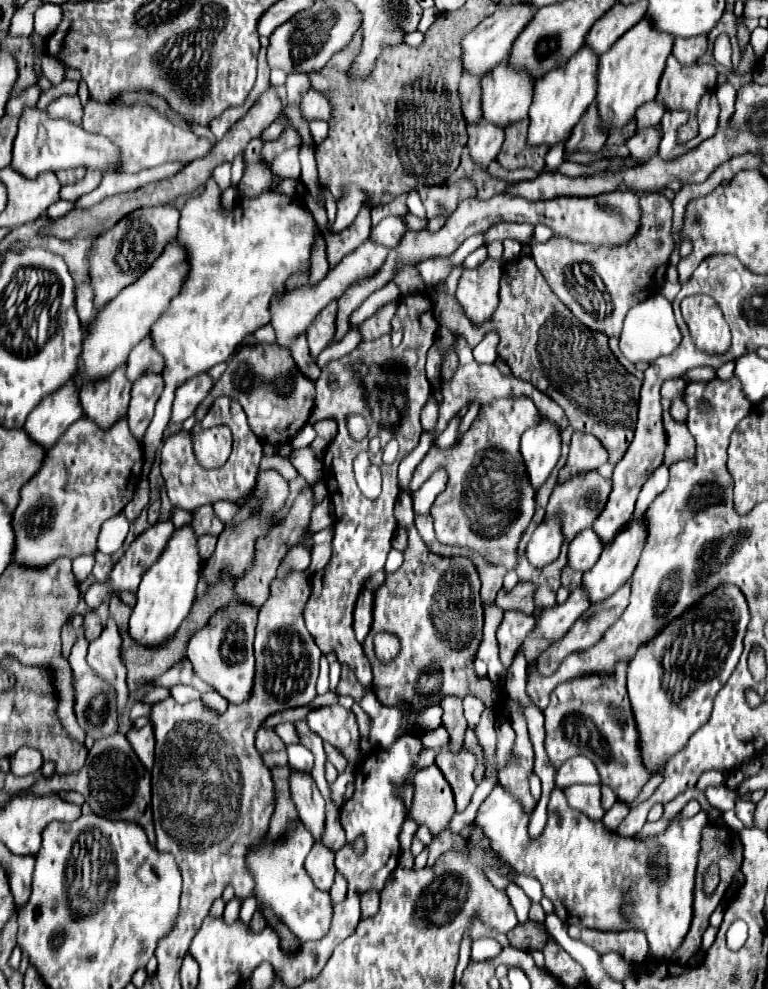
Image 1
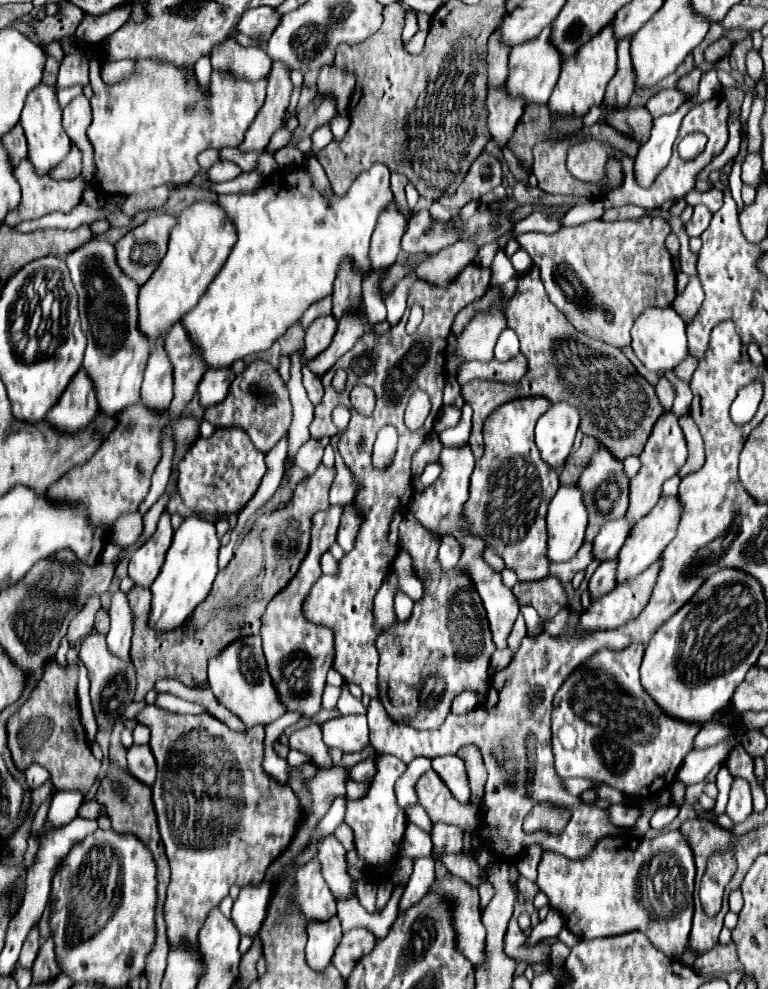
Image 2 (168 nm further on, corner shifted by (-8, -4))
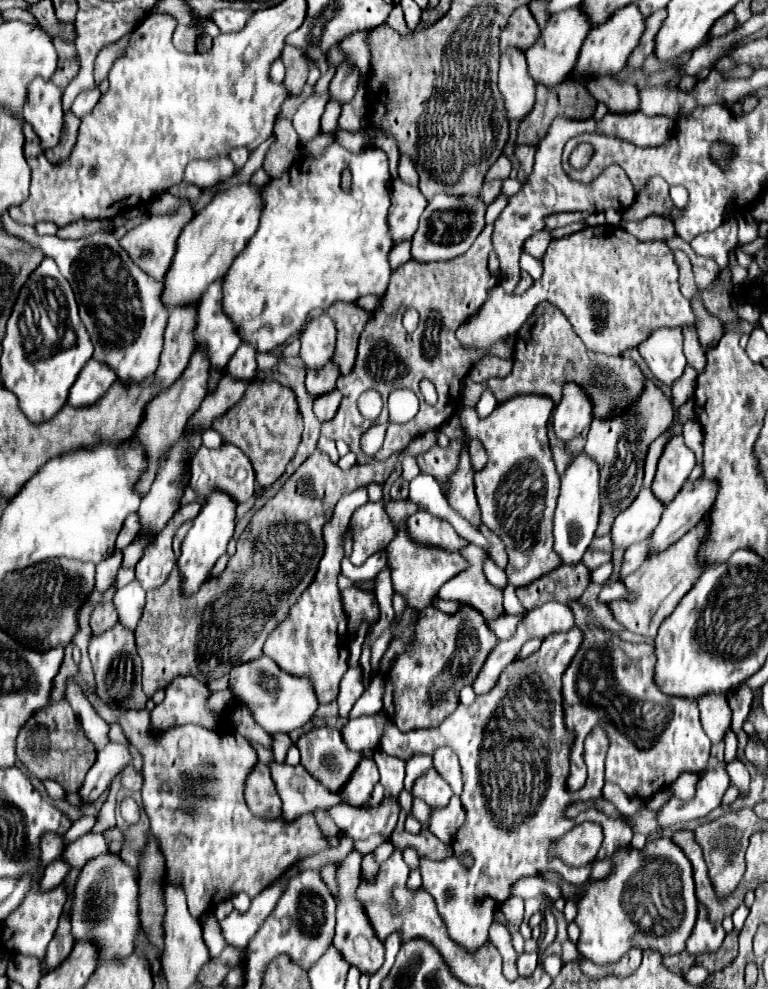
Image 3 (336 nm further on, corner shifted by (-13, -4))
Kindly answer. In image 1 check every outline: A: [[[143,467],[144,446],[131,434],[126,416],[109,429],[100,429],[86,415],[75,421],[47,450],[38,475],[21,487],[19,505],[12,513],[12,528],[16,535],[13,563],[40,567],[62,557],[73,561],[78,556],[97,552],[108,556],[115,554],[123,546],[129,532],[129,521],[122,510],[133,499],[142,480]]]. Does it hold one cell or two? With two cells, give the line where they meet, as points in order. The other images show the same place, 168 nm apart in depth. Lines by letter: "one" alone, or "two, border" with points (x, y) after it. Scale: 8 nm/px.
A: two, border (121, 511), (110, 517), (101, 526), (96, 538), (97, 551)

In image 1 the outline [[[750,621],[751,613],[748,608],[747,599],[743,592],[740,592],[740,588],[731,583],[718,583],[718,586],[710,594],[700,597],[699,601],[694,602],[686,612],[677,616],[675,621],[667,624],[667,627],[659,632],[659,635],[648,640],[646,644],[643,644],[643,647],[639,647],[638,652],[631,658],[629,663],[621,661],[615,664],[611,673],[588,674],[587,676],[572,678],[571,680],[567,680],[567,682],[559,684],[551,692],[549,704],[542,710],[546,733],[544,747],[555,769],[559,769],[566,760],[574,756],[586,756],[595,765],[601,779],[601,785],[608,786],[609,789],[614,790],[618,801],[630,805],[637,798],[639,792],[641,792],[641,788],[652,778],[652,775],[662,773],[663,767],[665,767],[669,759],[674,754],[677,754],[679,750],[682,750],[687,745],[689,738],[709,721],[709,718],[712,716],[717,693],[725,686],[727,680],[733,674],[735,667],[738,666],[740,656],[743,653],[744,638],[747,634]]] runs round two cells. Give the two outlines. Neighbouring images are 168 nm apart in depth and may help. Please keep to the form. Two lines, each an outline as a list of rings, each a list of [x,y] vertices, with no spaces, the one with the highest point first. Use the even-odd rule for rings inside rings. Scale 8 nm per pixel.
[[[718,583],[710,594],[700,597],[686,612],[667,624],[659,635],[639,647],[638,652],[631,658],[628,663],[626,688],[640,735],[640,752],[645,767],[652,775],[662,773],[669,759],[682,750],[689,738],[709,721],[717,693],[738,666],[750,621],[747,599],[743,592],[740,592],[740,588],[731,583]]]
[[[628,663],[615,664],[611,673],[588,674],[559,684],[543,711],[544,747],[555,769],[574,756],[586,756],[595,765],[601,785],[615,791],[618,801],[630,805],[652,778],[640,752],[640,735],[626,688]]]

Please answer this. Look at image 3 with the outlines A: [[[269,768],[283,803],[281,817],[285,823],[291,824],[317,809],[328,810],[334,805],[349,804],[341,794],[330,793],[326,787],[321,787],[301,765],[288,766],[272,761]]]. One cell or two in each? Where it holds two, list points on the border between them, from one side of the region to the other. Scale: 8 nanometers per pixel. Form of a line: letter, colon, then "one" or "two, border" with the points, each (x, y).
A: one

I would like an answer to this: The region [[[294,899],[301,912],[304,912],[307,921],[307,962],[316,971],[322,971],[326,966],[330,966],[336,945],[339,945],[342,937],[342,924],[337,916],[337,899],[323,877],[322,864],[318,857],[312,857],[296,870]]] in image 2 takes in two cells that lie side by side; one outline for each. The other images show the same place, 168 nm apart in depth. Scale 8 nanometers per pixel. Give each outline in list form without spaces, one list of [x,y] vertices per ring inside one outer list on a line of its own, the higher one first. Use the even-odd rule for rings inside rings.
[[[312,857],[296,870],[294,899],[307,922],[337,915],[337,899],[323,877],[318,857]]]
[[[337,915],[324,921],[310,919],[306,925],[306,931],[308,935],[307,962],[316,971],[322,971],[326,966],[330,966],[336,945],[339,945],[342,924]]]

